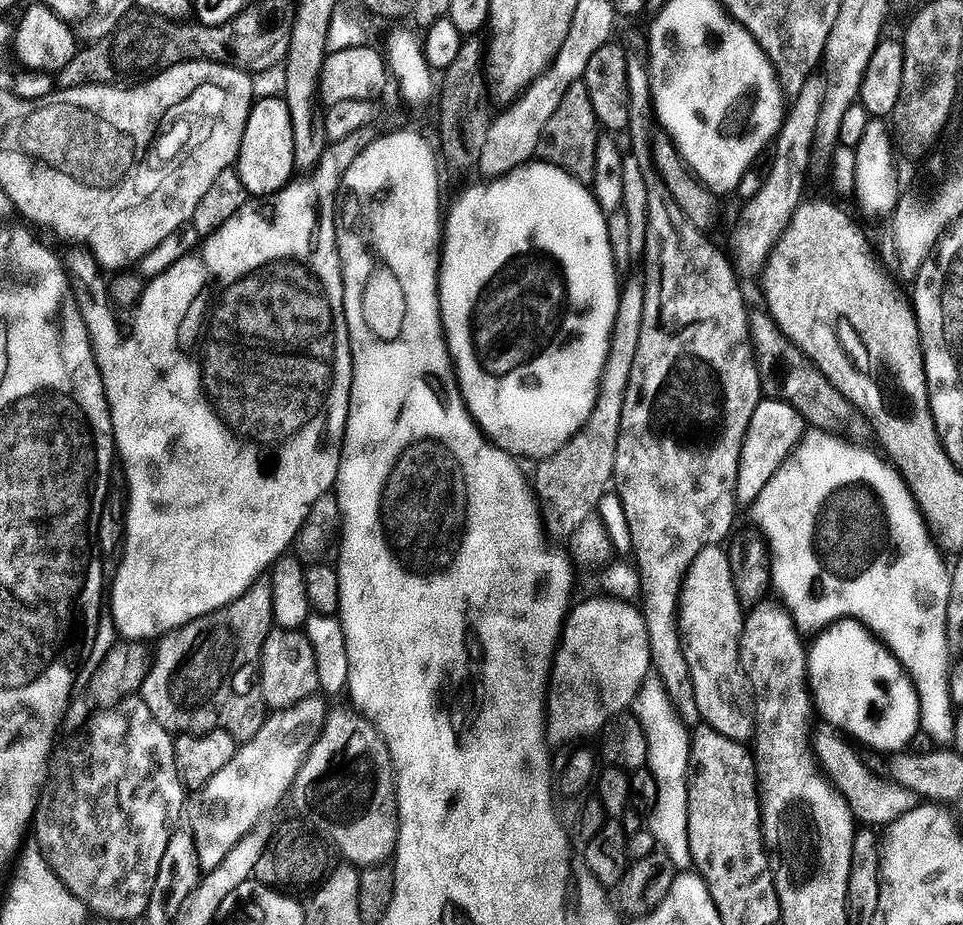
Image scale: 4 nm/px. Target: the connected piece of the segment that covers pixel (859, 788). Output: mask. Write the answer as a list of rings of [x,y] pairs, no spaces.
[[[832,730],[827,731],[822,733],[817,740],[815,737],[814,755],[821,769],[832,781],[832,785],[844,795],[848,804],[852,807],[853,816],[861,825],[884,824],[883,826],[891,826],[900,816],[905,816],[907,812],[917,807],[918,796],[915,792],[903,788],[900,784],[893,783],[888,778],[880,781],[868,769],[867,762],[851,748],[853,745],[843,735]]]

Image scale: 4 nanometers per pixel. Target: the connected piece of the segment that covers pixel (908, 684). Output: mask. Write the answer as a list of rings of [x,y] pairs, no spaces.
[[[851,618],[837,620],[813,640],[808,678],[819,715],[821,712],[833,729],[843,730],[853,741],[861,740],[876,752],[905,751],[916,731],[921,731],[922,721],[920,696],[904,665],[865,625]]]

